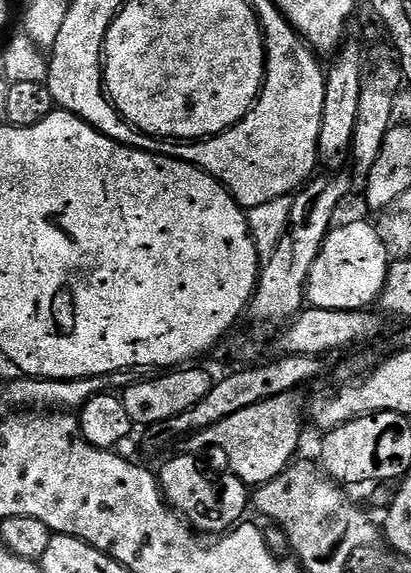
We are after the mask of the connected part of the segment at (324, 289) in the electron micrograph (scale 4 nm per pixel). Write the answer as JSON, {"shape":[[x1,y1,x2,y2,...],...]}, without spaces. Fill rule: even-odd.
{"shape":[[351,221,348,225,336,224,328,233,305,290,305,301,312,309,365,309,378,302,387,282,387,257,385,243,378,228,367,221]]}

